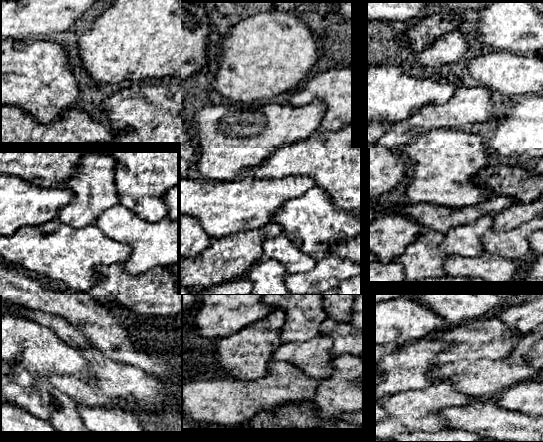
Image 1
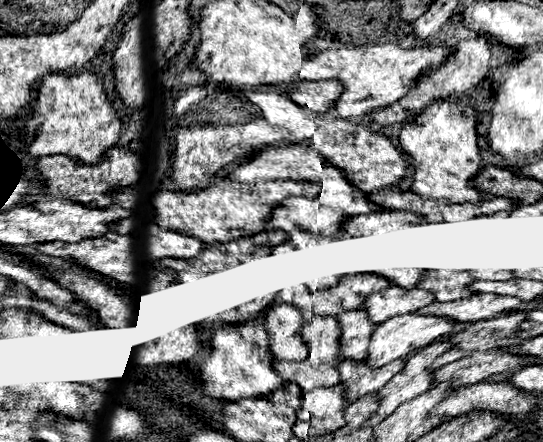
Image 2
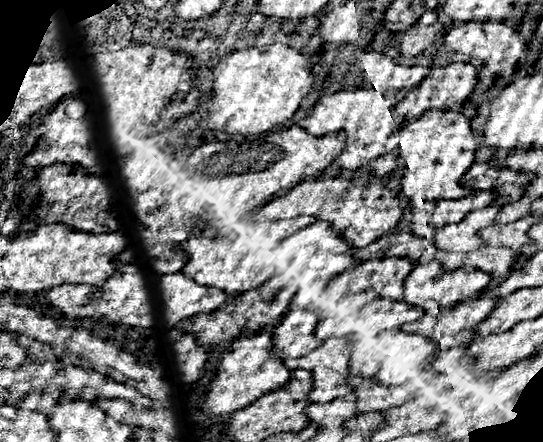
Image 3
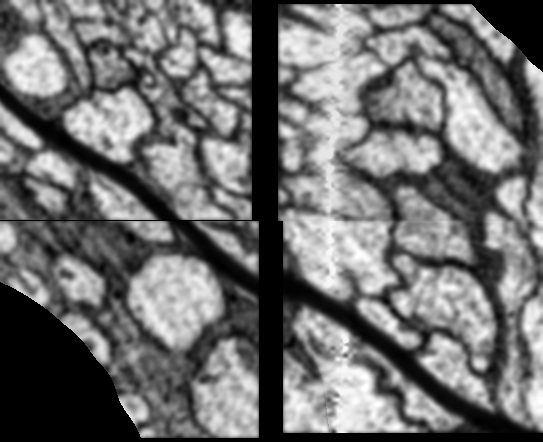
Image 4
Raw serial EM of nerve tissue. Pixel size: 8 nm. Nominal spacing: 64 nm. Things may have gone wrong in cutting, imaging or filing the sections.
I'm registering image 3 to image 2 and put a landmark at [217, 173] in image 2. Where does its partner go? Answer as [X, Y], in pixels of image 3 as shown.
[255, 209]

